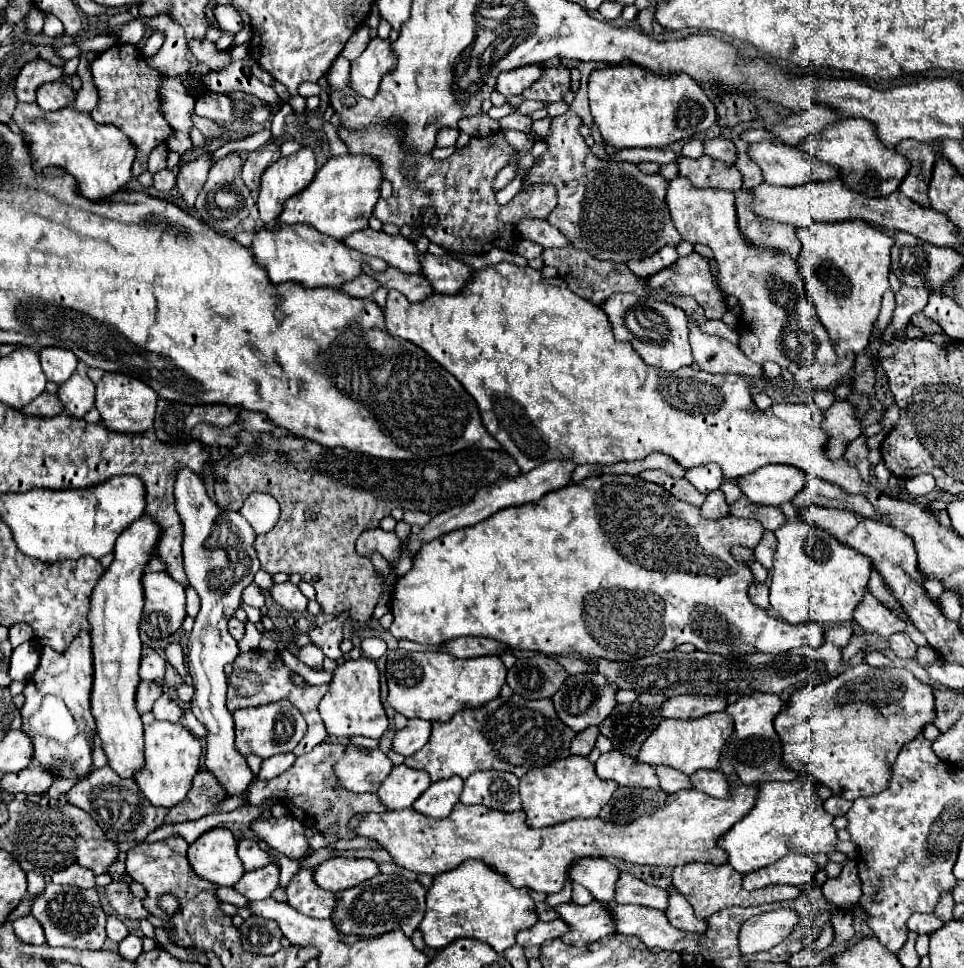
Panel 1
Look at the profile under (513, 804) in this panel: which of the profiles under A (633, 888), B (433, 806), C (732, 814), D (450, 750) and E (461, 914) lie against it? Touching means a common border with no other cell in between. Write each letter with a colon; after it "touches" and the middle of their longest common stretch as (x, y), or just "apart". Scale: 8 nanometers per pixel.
A: apart
B: touches (462, 791)
C: touches (490, 807)
D: touches (492, 769)
E: apart

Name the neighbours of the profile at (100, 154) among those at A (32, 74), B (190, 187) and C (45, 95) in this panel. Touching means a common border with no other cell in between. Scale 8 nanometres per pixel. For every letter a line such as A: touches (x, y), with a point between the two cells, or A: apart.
A: touches (26, 102)
B: apart
C: touches (52, 110)

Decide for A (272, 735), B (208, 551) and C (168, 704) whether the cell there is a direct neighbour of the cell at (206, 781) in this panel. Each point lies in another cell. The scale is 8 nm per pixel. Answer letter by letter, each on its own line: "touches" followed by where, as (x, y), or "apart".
A: apart
B: touches (217, 782)
C: apart

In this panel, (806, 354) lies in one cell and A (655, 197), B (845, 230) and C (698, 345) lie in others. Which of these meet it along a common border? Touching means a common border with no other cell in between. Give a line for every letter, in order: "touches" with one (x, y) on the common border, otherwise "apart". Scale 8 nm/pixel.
A: touches (670, 214)
B: touches (818, 316)
C: touches (747, 357)

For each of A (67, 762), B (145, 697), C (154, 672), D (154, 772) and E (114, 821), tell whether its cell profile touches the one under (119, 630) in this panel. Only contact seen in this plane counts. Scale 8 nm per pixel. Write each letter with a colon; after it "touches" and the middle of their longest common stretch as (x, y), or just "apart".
A: touches (91, 682)
B: touches (136, 698)
C: touches (139, 669)
D: touches (143, 753)
E: touches (118, 774)

